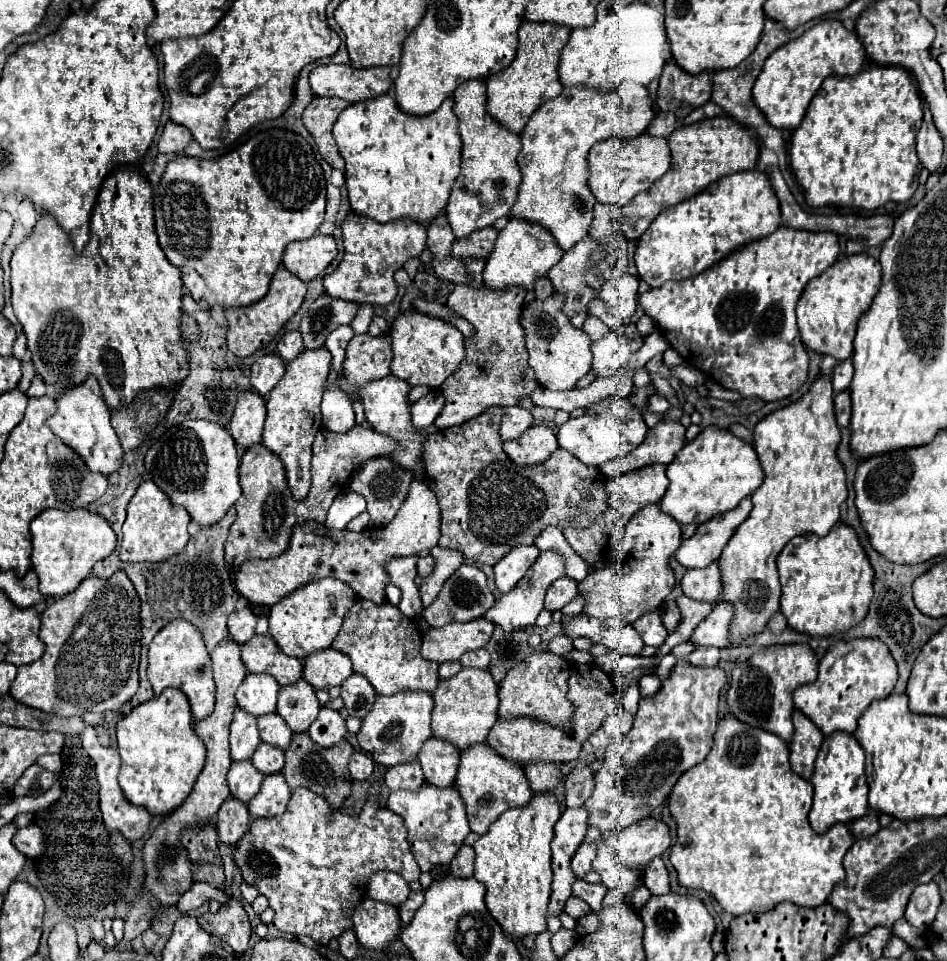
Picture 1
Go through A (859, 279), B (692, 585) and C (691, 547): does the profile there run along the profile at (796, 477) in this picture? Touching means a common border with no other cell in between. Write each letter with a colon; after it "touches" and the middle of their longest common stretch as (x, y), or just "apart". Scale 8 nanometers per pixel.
A: touches (831, 355)
B: touches (722, 578)
C: touches (737, 527)

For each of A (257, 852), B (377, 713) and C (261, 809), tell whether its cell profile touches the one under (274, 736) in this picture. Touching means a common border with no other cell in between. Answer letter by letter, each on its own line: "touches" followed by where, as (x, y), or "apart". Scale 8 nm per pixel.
A: apart
B: apart
C: apart

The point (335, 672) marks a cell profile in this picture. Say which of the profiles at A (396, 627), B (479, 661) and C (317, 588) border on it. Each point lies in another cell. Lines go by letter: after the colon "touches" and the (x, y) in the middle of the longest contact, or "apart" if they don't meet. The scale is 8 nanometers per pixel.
A: touches (346, 654)
B: apart
C: touches (315, 651)

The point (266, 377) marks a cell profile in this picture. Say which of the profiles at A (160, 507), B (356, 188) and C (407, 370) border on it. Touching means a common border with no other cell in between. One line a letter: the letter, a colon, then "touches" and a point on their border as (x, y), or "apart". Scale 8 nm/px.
A: apart
B: apart
C: apart

